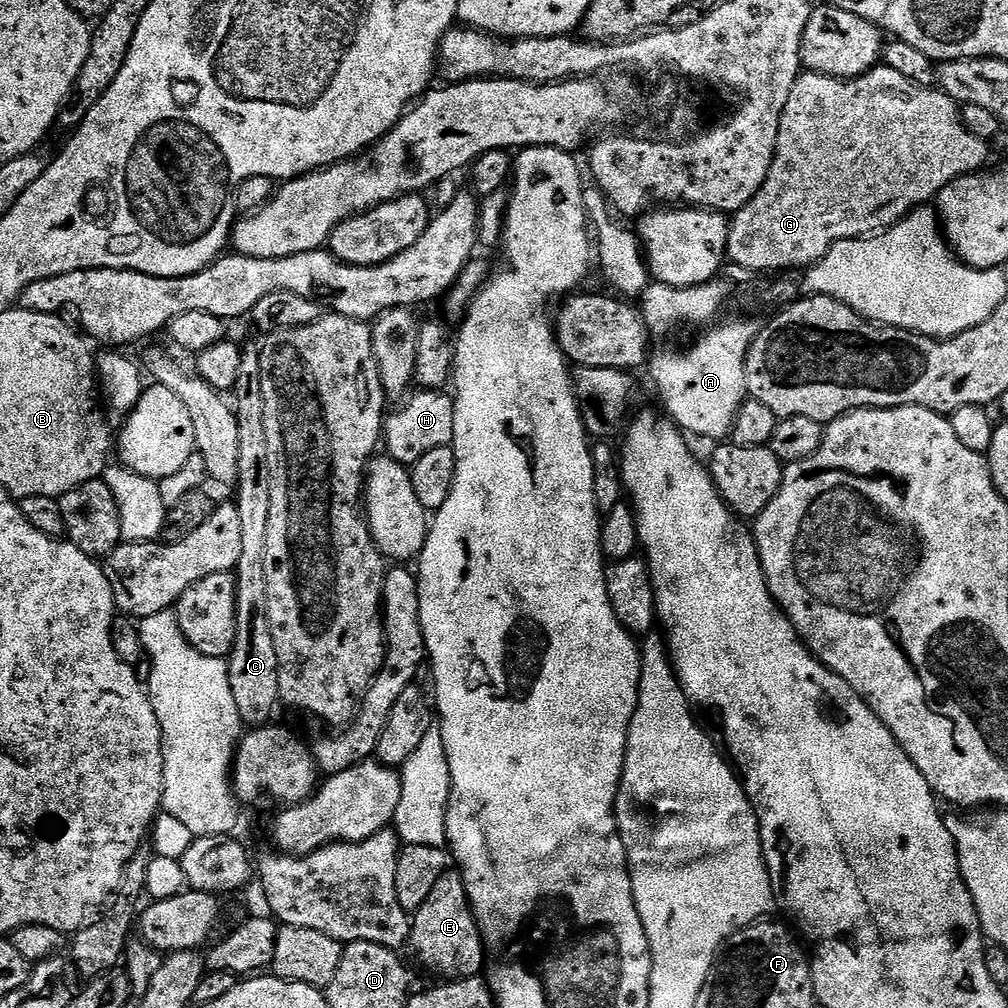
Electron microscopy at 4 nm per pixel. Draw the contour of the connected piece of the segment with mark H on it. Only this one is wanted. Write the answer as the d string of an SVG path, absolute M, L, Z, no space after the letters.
M444 390L413 391L397 412L387 413L382 433L383 447L388 447L385 448L387 455L402 465L411 466L418 462L418 458L422 458L422 454L430 454L430 450L447 448L451 445L456 402L449 393L448 396L446 393Z

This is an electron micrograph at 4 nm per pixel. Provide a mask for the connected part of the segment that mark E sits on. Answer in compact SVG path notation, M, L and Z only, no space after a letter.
M449 868L438 878L429 897L413 913L411 921L406 946L418 965L432 972L450 974L449 976L474 974L480 970L478 968L484 960L483 951L486 950L484 938L472 912L464 879L457 869Z

